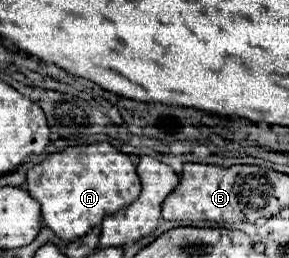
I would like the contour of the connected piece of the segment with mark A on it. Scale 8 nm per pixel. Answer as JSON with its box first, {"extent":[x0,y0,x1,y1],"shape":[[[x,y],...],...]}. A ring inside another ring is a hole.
{"extent":[26,143,140,241],"shape":[[[110,143],[68,147],[62,153],[52,153],[28,171],[26,181],[28,193],[42,207],[44,223],[66,241],[80,239],[90,229],[98,227],[104,217],[126,209],[140,195],[136,165]]]}

